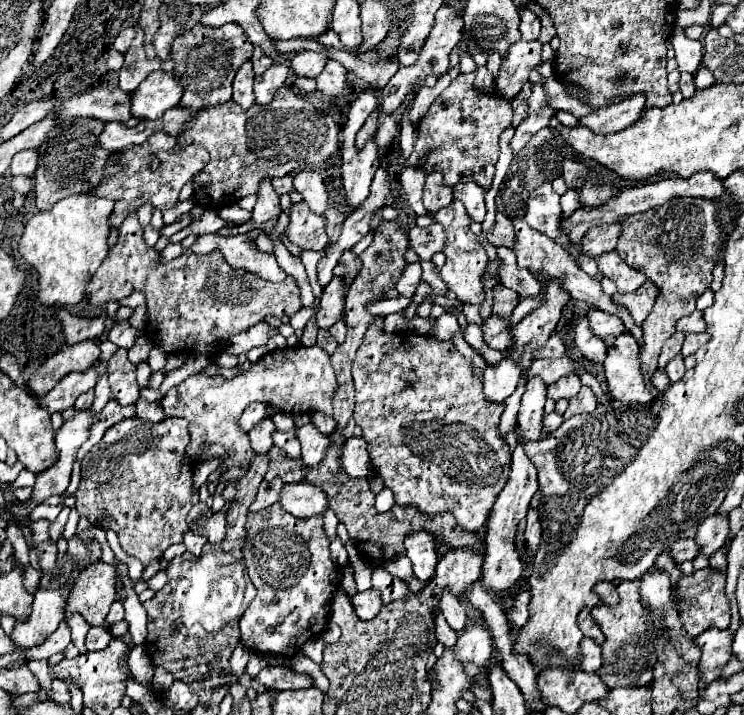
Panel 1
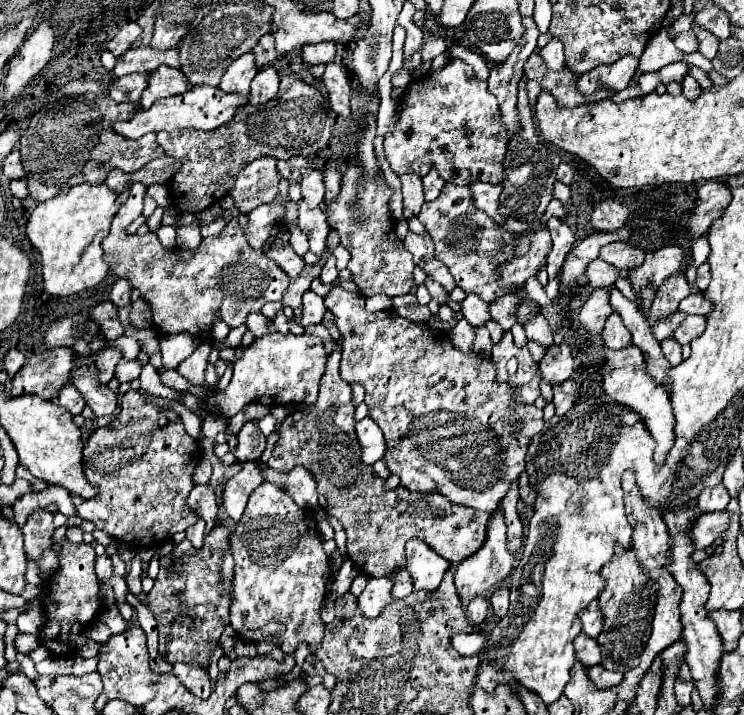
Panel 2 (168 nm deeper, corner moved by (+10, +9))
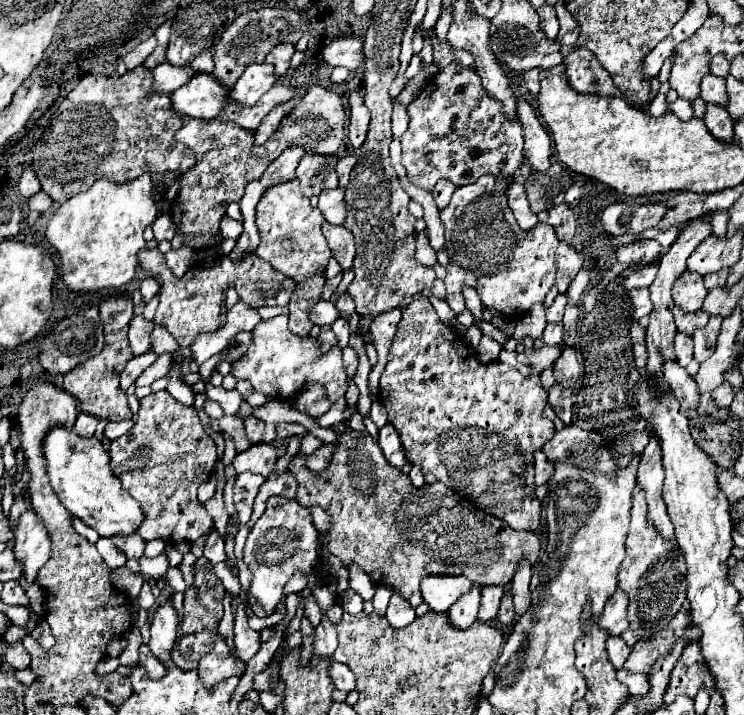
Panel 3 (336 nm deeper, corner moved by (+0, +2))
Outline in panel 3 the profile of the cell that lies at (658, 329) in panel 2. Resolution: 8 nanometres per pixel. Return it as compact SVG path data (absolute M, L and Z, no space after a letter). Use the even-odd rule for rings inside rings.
M675 307L673 309L673 317L675 317L675 323L677 323L677 331L687 333L687 335L691 335L695 329L705 327L707 321L709 321L709 315L703 313L701 309L695 311L695 313L687 313L687 311Z

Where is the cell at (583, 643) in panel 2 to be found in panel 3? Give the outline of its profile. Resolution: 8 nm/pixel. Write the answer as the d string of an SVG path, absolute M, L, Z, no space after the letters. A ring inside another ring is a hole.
M609 637L607 639L607 653L609 653L609 661L613 663L613 667L621 669L623 663L627 661L631 649L627 647L627 643L621 637Z

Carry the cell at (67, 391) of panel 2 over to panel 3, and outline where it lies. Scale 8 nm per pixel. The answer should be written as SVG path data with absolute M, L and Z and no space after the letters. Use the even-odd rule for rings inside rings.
M79 413L77 417L77 423L75 423L75 433L83 435L83 437L93 437L95 429L97 429L97 419L91 417L91 415L85 415L85 413Z

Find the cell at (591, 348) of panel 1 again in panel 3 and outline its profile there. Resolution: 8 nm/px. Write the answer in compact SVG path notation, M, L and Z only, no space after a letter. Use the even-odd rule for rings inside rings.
M643 287L643 289L631 289L631 303L635 307L633 311L633 319L639 321L643 315L649 315L653 305L651 305L651 297L649 297L649 289Z

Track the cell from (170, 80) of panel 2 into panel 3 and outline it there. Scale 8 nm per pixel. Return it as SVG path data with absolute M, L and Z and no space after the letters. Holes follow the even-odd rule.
M199 75L185 83L181 89L173 91L171 99L173 109L179 113L185 113L189 117L215 119L219 115L219 109L223 109L227 95L229 91L223 89L223 85L215 81L215 77Z

